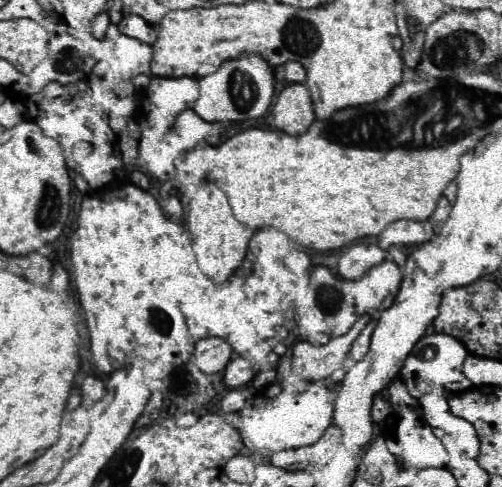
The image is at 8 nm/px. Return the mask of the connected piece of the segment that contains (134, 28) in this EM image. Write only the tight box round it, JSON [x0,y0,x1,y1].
[118,16,158,44]

